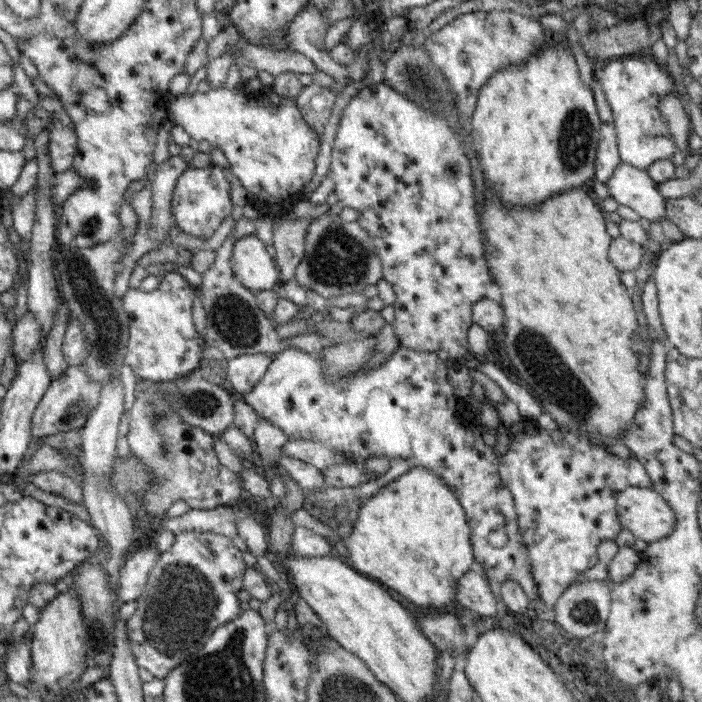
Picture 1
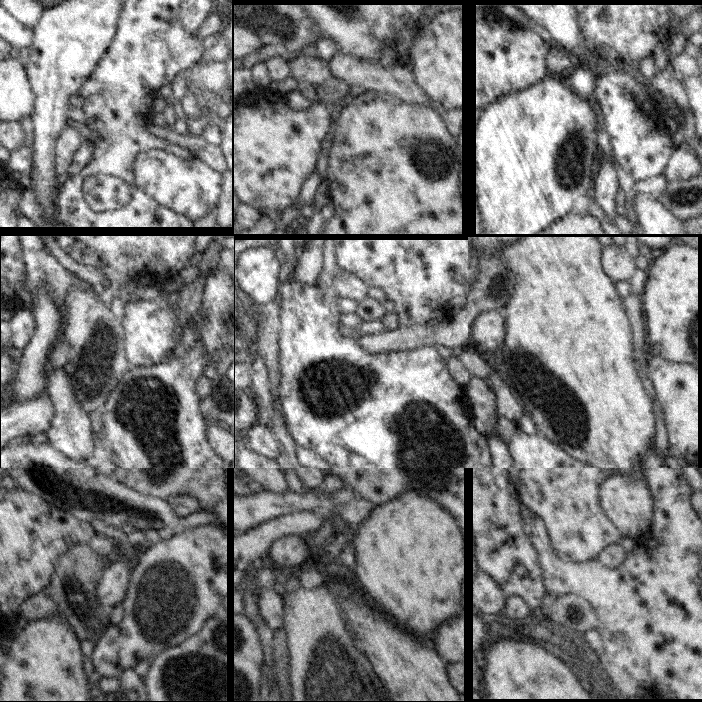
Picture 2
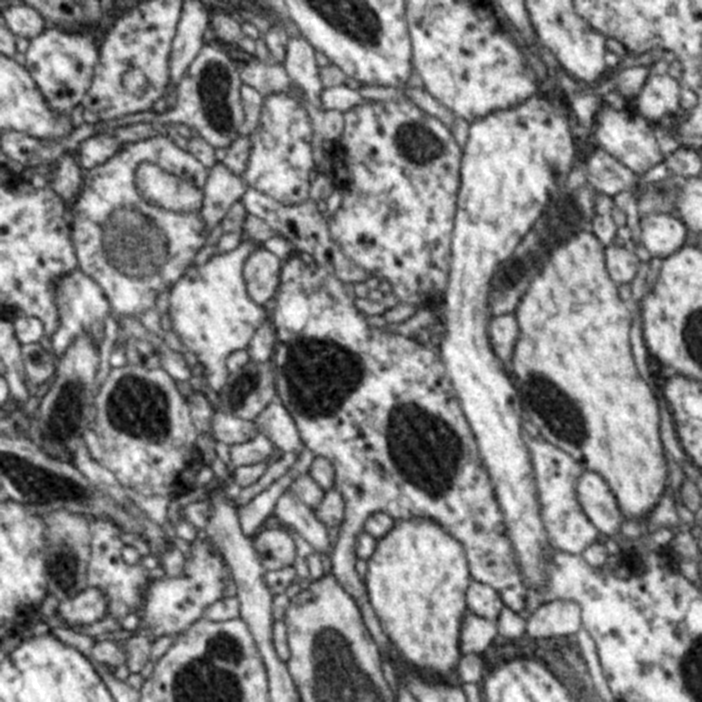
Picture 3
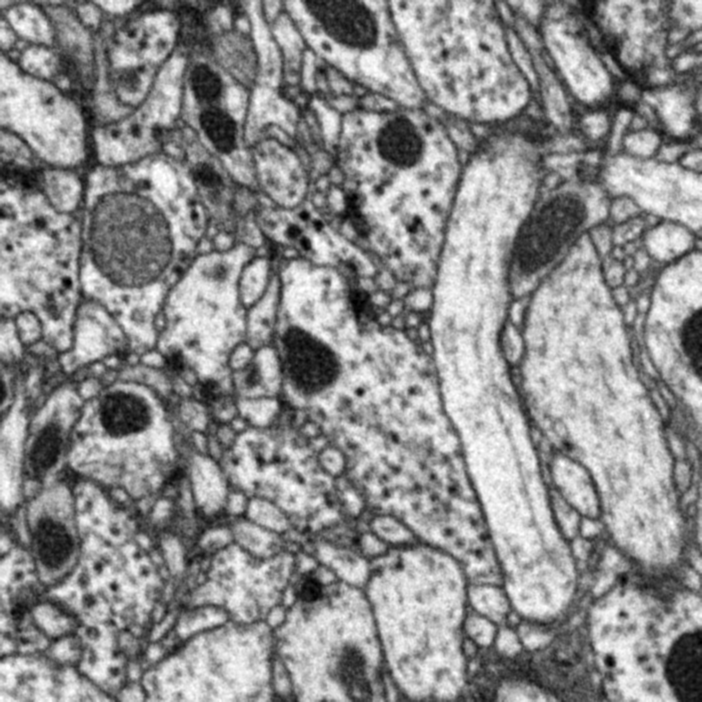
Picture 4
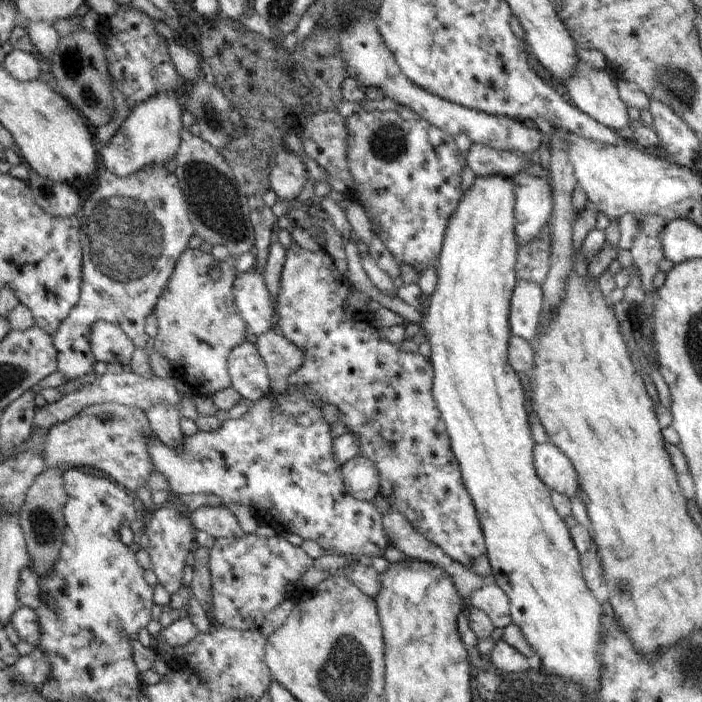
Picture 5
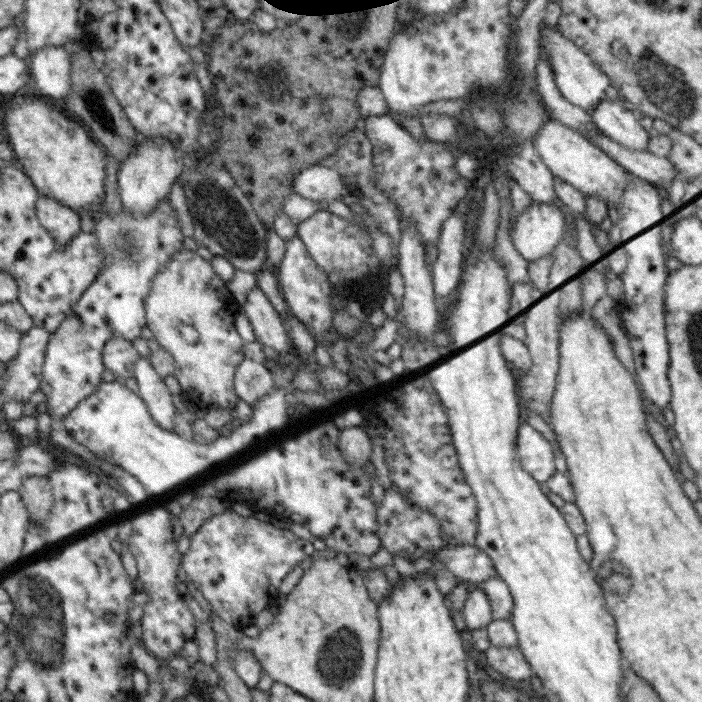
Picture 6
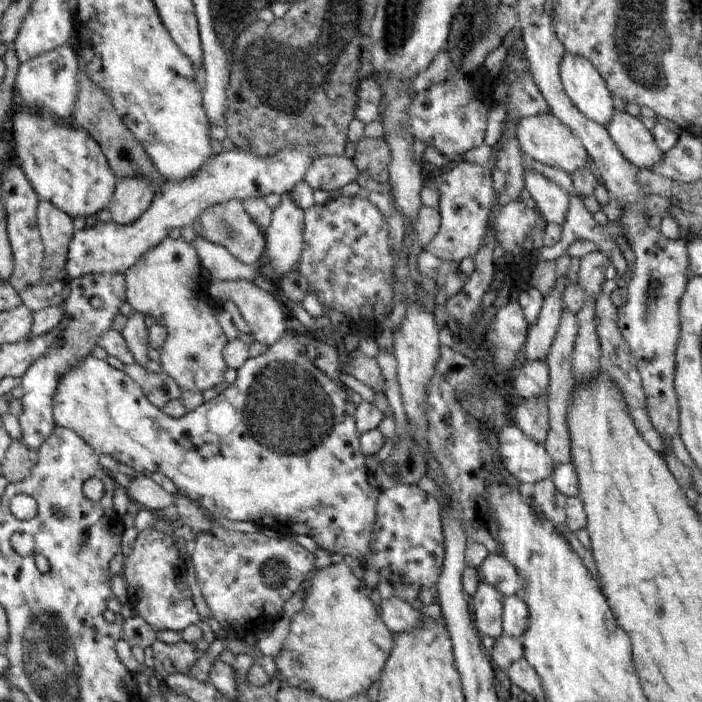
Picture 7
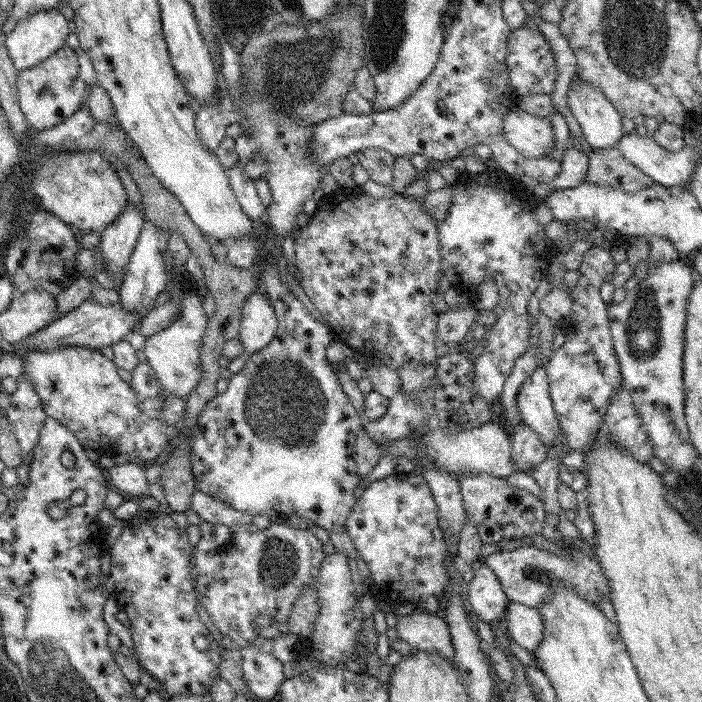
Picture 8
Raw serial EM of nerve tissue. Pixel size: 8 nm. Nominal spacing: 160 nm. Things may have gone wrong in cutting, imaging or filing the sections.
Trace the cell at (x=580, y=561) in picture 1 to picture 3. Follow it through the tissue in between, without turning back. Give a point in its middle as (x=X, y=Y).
(x=568, y=529)

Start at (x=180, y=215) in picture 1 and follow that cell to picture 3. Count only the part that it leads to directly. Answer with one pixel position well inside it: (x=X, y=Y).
(x=156, y=186)

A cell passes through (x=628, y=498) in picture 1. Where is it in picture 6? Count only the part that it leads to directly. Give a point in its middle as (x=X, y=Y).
(x=535, y=453)

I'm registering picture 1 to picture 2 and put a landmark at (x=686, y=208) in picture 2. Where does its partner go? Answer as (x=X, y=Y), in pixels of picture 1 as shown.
(x=679, y=203)

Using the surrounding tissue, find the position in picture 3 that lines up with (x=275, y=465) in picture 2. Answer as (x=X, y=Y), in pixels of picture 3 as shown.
(x=274, y=460)

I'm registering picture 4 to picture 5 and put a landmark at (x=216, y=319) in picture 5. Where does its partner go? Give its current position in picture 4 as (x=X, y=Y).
(x=216, y=319)

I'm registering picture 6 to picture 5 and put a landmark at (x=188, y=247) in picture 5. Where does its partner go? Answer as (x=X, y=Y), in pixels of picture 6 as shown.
(x=194, y=257)

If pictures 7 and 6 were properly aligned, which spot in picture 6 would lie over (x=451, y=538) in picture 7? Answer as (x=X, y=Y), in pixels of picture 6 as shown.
(x=445, y=527)

